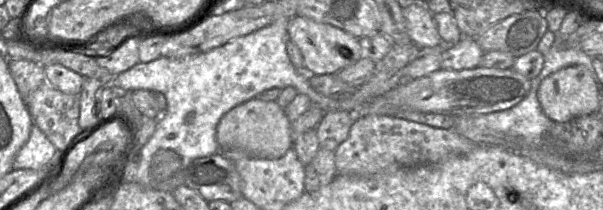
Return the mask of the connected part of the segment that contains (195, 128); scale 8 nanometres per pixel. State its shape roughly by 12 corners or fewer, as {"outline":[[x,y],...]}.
{"outline":[[288,22],[208,52],[138,62],[111,84],[161,92],[167,109],[124,182],[173,192],[217,153],[234,107],[293,87]]}

